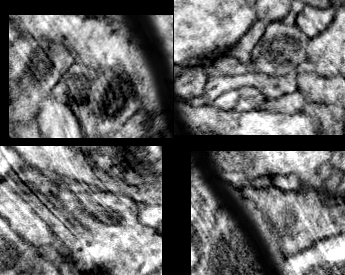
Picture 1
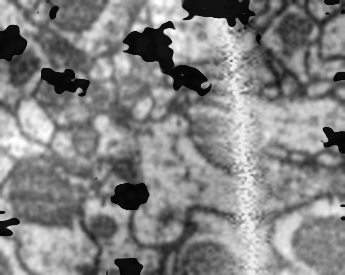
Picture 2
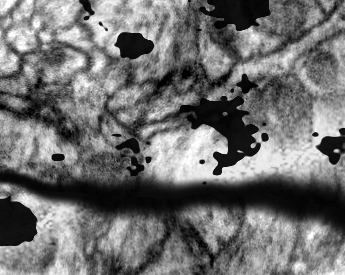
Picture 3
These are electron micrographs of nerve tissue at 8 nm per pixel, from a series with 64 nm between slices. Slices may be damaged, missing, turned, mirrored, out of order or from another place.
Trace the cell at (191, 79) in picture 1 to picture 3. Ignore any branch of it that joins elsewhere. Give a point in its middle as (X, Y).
(165, 106)

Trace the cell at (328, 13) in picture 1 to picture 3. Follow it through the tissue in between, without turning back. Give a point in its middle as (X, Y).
(21, 37)

